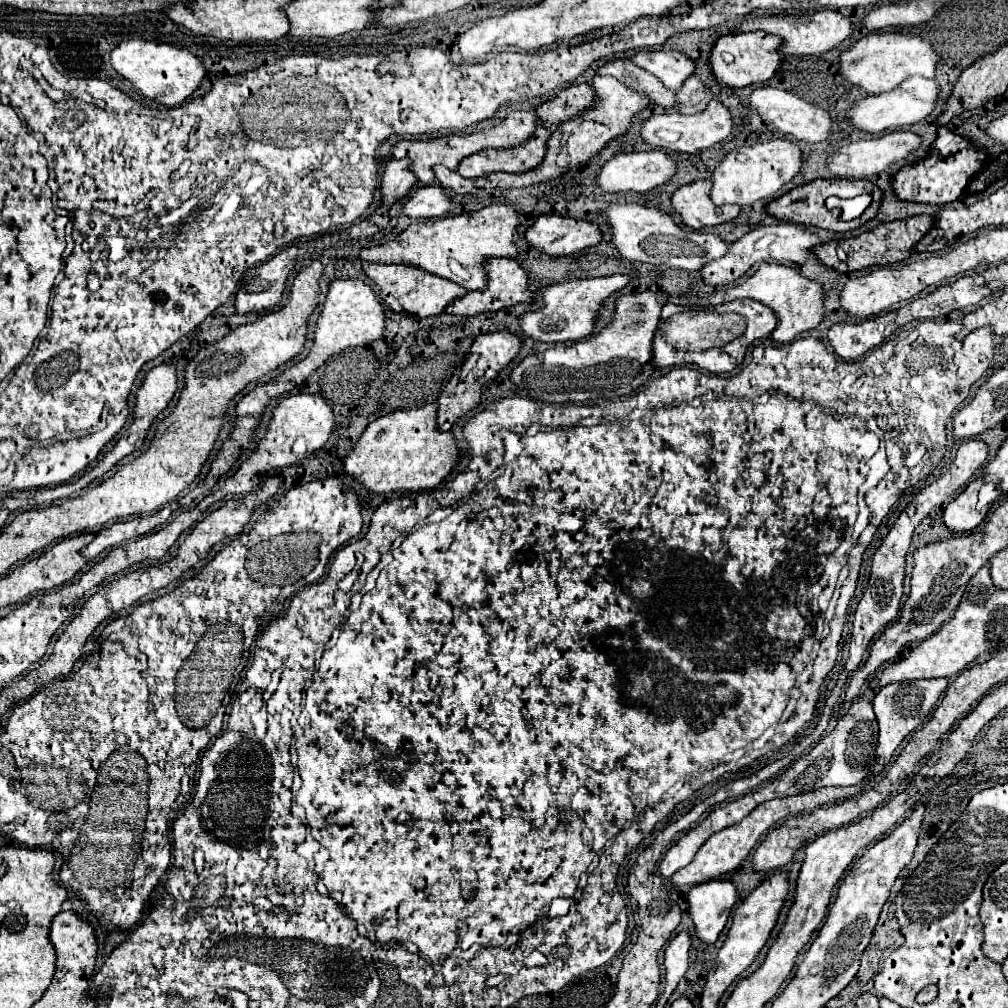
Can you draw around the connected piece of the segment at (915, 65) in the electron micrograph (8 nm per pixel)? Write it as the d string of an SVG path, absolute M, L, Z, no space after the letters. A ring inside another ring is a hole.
M881 32L881 34L867 34L861 40L847 46L839 56L839 74L847 82L861 86L869 94L879 94L879 92L897 88L909 76L933 78L935 64L937 64L937 54L933 52L933 48L927 40L923 40L919 36Z

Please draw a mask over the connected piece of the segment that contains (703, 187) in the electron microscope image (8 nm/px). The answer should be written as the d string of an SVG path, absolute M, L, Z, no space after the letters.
M697 180L681 186L671 196L673 210L681 216L681 222L693 230L705 226L717 226L727 220L733 220L739 214L739 206L715 206L709 198L711 182Z

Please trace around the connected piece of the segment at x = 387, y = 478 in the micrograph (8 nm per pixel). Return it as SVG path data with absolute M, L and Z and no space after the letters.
M425 404L421 408L409 408L409 410L397 410L387 416L377 418L371 422L353 450L345 456L343 462L343 474L357 480L365 490L371 494L411 494L411 492L423 492L431 490L441 484L441 480L451 472L451 468L457 464L459 450L455 446L451 432L439 432L435 424L435 404Z

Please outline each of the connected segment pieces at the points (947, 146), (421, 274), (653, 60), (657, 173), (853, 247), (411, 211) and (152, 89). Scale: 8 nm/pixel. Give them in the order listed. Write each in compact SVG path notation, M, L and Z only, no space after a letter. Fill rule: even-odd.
M947 126L939 128L939 136L929 150L929 158L923 156L913 164L903 166L901 170L891 176L891 188L899 200L905 202L921 202L921 204L949 204L957 200L967 186L969 178L981 170L981 164L985 162L985 154L975 150L969 140L953 134Z
M363 262L361 268L367 274L367 278L379 286L383 304L399 314L411 314L411 316L419 316L419 318L435 316L435 314L443 312L443 308L449 302L461 298L467 292L465 288L457 286L455 282L449 282L445 278L437 278L435 274L429 274L427 270L417 270L417 266L409 266L409 264Z
M643 50L629 56L629 60L657 76L669 90L677 90L693 74L695 68L691 58L673 50Z
M649 150L649 152L619 152L609 162L601 166L601 170L595 174L595 186L603 192L647 192L655 186L661 186L671 180L675 174L675 160L667 156L663 150Z
M913 216L907 220L895 220L889 224L879 224L877 228L873 228L861 236L855 236L851 240L825 242L825 244L817 246L813 250L813 254L819 262L823 262L827 268L833 268L837 272L855 272L855 270L865 270L871 266L885 266L885 264L907 260L913 246L925 236L925 232L931 230L931 226L933 226L931 216Z
M417 186L411 196L403 202L403 214L413 220L437 218L451 212L451 200L441 186Z
M141 39L127 40L115 46L111 50L111 64L123 78L127 78L135 88L139 88L147 98L163 106L181 104L201 84L205 76L205 66L189 50Z

